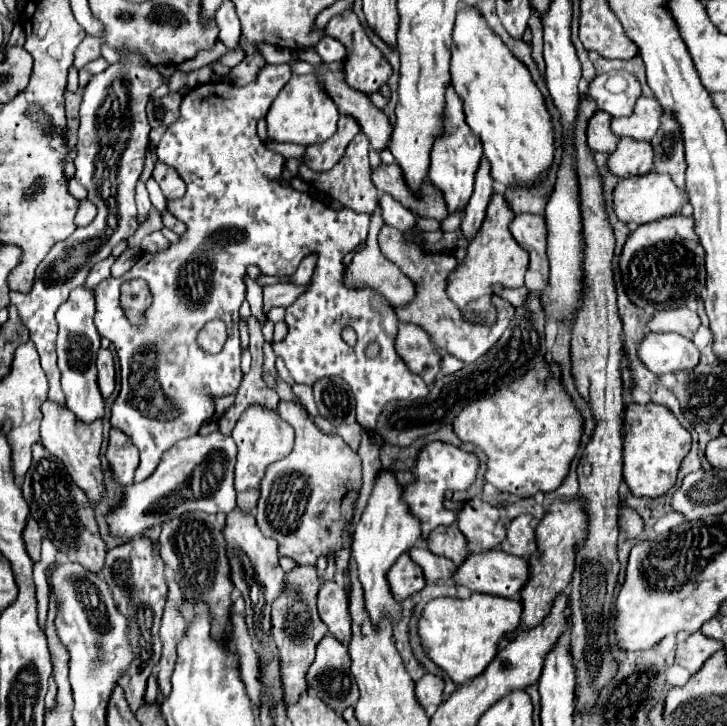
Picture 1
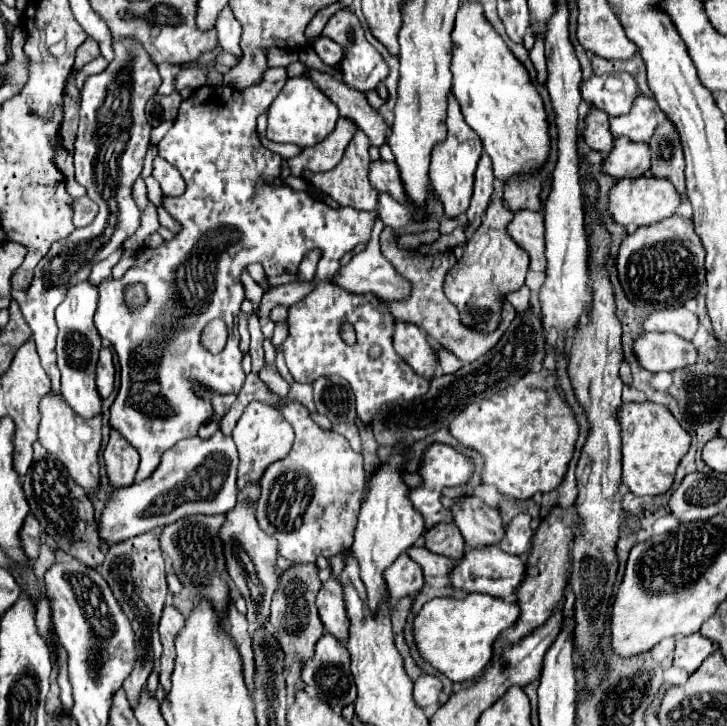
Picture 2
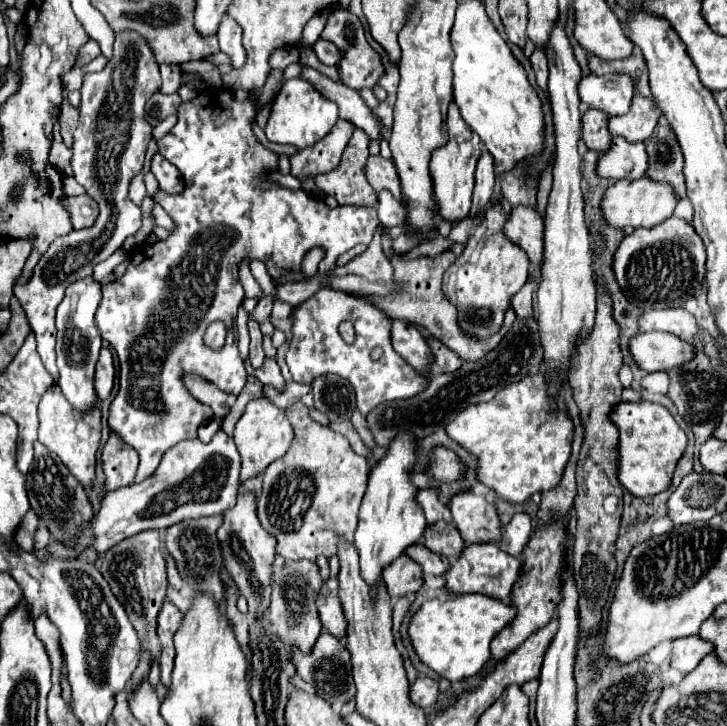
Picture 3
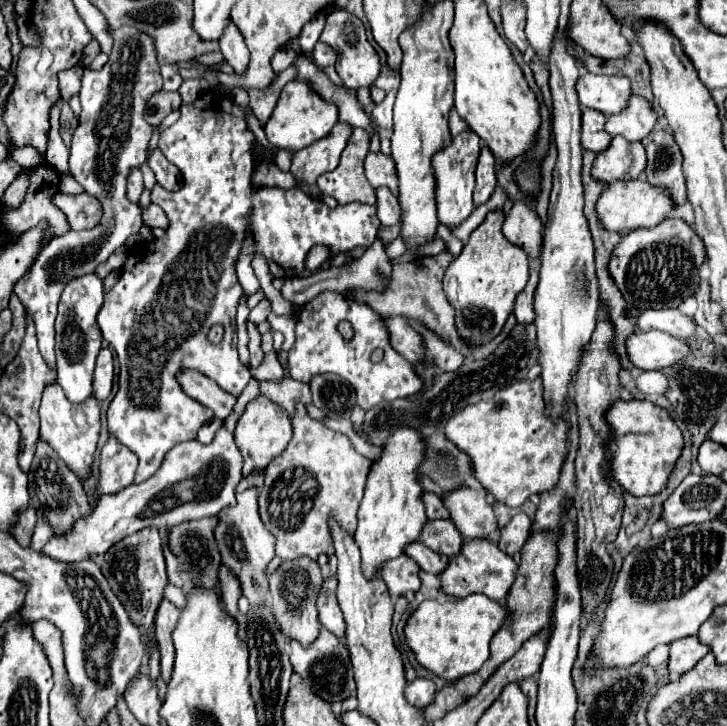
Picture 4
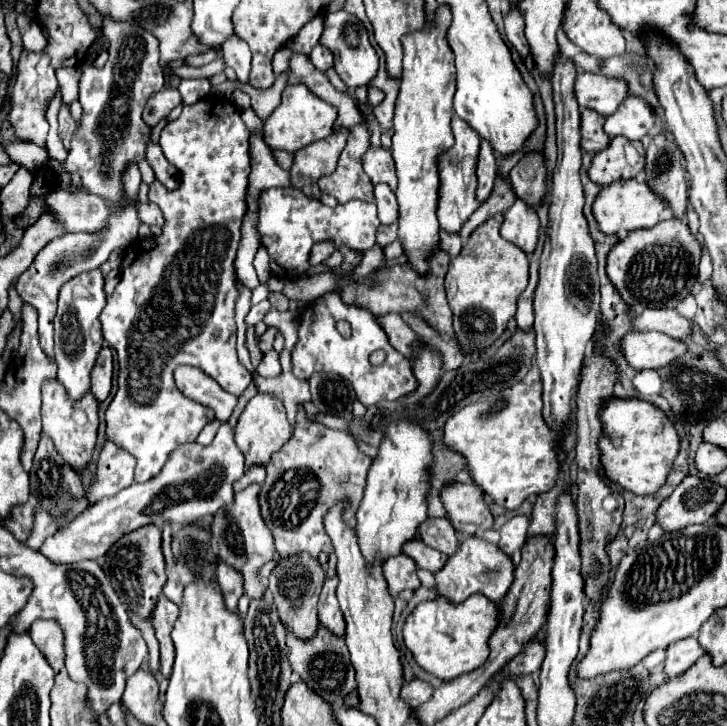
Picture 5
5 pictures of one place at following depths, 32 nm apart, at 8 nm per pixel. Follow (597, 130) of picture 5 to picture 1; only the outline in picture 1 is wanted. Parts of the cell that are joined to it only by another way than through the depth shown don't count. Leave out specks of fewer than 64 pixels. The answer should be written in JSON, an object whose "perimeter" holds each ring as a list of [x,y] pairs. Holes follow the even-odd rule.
{"perimeter":[[[602,110],[588,120],[588,146],[594,152],[612,154],[616,150],[619,137],[610,128],[611,116]]]}

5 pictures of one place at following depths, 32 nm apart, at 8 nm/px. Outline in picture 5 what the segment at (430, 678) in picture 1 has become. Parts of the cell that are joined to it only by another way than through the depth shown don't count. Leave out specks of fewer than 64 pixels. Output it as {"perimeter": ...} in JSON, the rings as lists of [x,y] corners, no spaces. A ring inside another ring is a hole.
{"perimeter":[[[412,680],[408,684],[404,684],[402,688],[402,698],[412,706],[412,708],[420,708],[422,704],[426,704],[432,698],[434,686],[430,682],[424,680]]]}

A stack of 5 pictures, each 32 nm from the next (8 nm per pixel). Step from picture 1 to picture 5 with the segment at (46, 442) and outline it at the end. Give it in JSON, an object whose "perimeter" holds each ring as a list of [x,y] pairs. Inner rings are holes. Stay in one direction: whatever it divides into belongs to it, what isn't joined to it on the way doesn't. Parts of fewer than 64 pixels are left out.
{"perimeter":[[[58,380],[44,382],[42,388],[42,434],[54,442],[56,452],[66,464],[70,464],[78,474],[84,470],[94,454],[98,438],[98,400],[90,394],[84,400],[70,400],[64,386]]]}

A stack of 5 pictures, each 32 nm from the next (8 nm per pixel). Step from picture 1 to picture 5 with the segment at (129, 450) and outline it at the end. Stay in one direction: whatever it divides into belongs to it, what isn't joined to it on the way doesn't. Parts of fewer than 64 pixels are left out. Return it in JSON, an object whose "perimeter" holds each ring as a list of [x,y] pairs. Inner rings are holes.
{"perimeter":[[[106,442],[98,458],[96,482],[90,486],[88,502],[94,504],[104,496],[118,494],[134,482],[136,458],[114,442]]]}

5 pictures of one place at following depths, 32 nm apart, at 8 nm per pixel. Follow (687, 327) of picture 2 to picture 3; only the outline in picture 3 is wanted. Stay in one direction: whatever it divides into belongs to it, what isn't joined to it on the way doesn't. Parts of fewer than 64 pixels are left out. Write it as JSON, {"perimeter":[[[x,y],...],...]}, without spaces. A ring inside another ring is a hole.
{"perimeter":[[[684,308],[650,310],[640,318],[640,332],[650,332],[650,330],[670,332],[690,342],[698,330],[698,324],[694,314],[686,312]]]}

